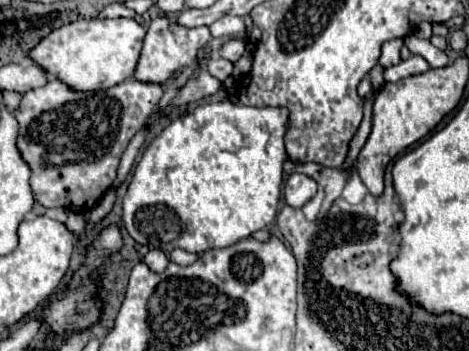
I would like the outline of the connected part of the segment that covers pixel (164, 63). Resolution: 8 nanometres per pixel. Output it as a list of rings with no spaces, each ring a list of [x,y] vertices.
[[[157,16],[155,20],[151,20],[149,28],[147,28],[147,36],[143,42],[143,50],[141,50],[141,58],[135,70],[135,78],[141,82],[155,82],[161,84],[167,78],[171,78],[171,74],[181,68],[181,66],[189,66],[197,52],[209,42],[211,34],[207,26],[197,26],[197,28],[185,28],[179,26],[177,22],[167,20],[165,16]]]

